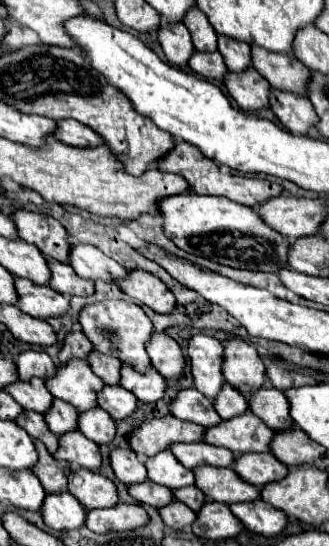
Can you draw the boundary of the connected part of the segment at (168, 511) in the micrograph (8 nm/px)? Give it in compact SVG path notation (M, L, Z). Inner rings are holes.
M175 500L165 508L159 508L159 514L163 518L163 522L173 528L173 530L183 530L183 528L191 528L191 524L197 520L197 514L187 508L183 502Z

